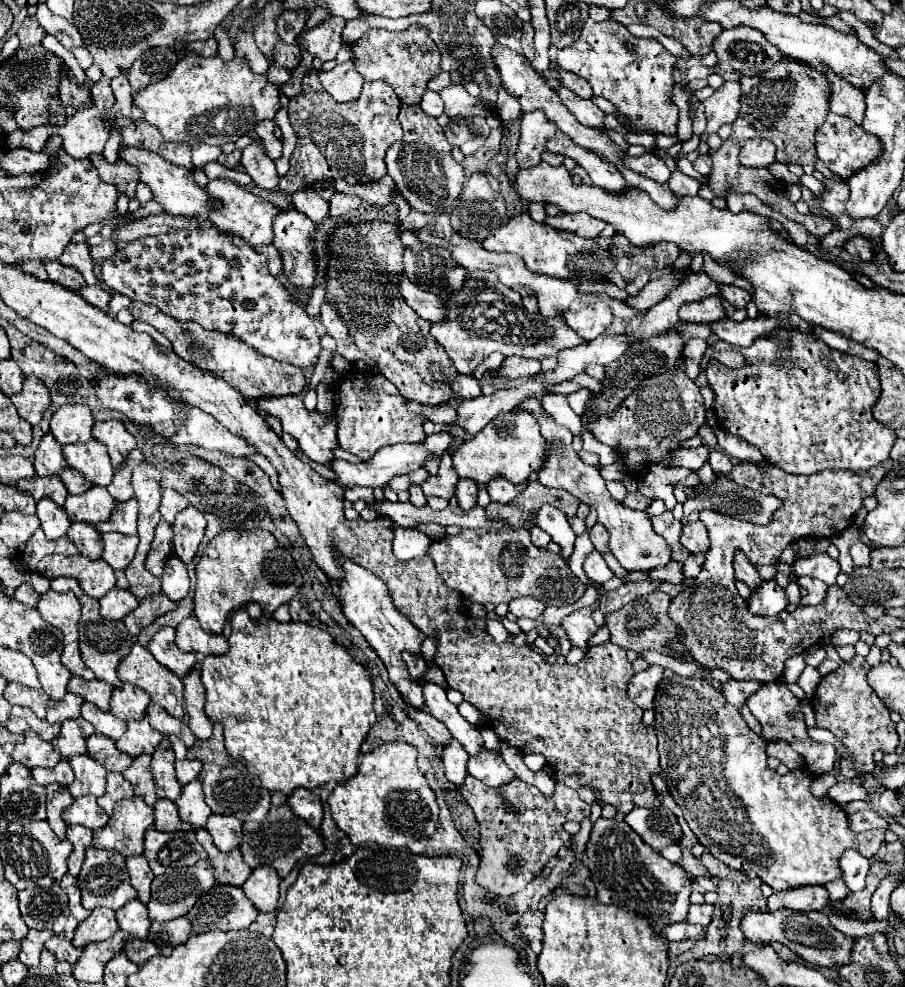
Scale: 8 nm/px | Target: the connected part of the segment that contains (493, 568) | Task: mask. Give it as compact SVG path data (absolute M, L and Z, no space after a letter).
M462 529L456 537L446 535L440 541L432 541L428 555L450 589L458 591L464 599L482 605L510 603L518 597L536 597L546 605L560 607L578 601L586 591L582 581L570 571L566 559L532 545L528 529Z

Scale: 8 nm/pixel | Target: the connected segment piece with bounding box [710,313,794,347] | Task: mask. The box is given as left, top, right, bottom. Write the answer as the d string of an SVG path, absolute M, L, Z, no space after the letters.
M760 313L754 319L746 317L742 323L726 317L726 319L710 323L710 325L712 325L714 335L718 335L720 339L728 341L734 347L750 347L758 337L762 337L766 333L772 333L774 329L782 329L782 327L784 329L794 329L790 323L780 323L778 319L766 317L764 313Z

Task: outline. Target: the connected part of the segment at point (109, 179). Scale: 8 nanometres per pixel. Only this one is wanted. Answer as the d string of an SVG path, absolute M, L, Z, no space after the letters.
M92 155L92 163L96 165L100 179L106 183L114 183L128 199L136 197L136 185L138 185L138 171L136 167L128 165L126 161L116 161L110 165L102 155Z

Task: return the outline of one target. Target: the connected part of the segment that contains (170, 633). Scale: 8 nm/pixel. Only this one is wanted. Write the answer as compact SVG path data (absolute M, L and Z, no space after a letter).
M164 627L160 629L148 643L148 651L154 655L158 663L168 667L172 673L176 673L180 679L184 679L198 663L196 653L186 653L178 649L174 643L174 629Z

